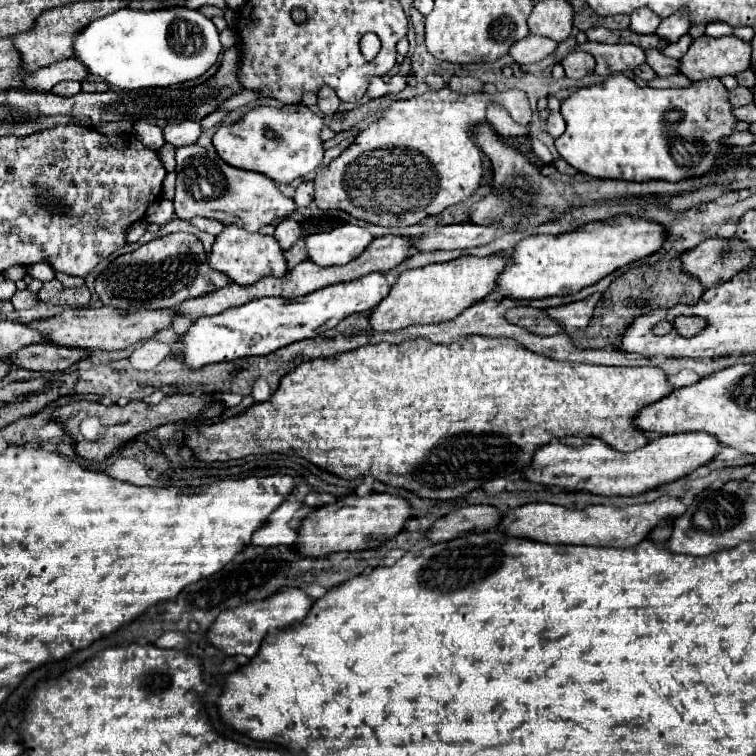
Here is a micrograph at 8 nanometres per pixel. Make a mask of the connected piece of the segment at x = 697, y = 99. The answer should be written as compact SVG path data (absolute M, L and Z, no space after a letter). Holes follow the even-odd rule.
M610 76L602 84L578 88L562 102L562 116L566 120L566 132L556 140L558 154L574 166L578 172L584 172L592 178L612 178L612 180L634 180L634 182L648 182L648 180L668 180L678 182L684 178L702 176L714 166L716 154L722 154L726 148L720 144L720 138L730 136L736 124L732 116L732 104L728 102L728 90L722 86L718 78L712 80L698 80L692 82L688 88L668 88L668 90L654 90L648 86L638 86L628 76ZM678 138L695 138L706 148L706 154L692 166L676 164L672 158L672 142Z

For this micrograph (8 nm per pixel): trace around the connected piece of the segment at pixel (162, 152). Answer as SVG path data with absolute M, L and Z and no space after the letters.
M164 144L160 150L158 150L158 156L160 156L160 160L162 160L162 164L164 164L164 168L170 172L170 170L174 170L174 152L176 152L176 148L172 146L172 144Z

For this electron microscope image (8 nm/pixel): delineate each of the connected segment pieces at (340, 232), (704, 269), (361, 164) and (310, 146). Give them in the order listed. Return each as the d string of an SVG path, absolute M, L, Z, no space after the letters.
M343 224L328 230L306 236L306 254L318 266L342 266L364 252L372 242L372 234L364 226Z
M710 238L700 242L696 248L680 254L682 270L698 276L702 288L712 288L714 284L732 280L740 270L746 270L754 256L744 244L732 244L732 252L722 254L722 246L728 240L724 238Z
M444 88L440 92L430 92L426 90L424 94L420 96L414 96L414 98L408 98L408 100L396 100L392 102L384 112L382 116L372 122L368 128L364 128L356 140L338 156L334 158L328 166L324 166L316 178L314 178L314 202L318 208L322 210L344 210L348 212L350 216L362 220L362 222L368 222L368 224L378 224L378 226L412 226L412 224L418 224L420 220L424 220L426 216L436 216L440 214L444 208L452 206L452 204L458 204L458 202L464 202L468 200L476 188L480 186L480 178L482 178L482 150L478 148L478 144L472 140L472 128L478 126L478 124L484 124L486 122L486 104L492 102L494 96L492 94L484 94L484 92L476 92L476 94L458 94L450 88Z
M304 104L282 108L258 106L244 114L238 122L222 124L214 132L212 144L226 164L242 170L256 170L276 184L288 184L296 178L304 178L320 166L324 156L320 140L322 128L324 120Z

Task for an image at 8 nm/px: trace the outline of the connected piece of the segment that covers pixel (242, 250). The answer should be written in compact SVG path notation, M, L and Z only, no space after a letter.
M226 226L218 236L212 246L212 252L208 254L208 264L216 272L226 274L232 282L242 284L242 286L252 286L264 276L284 276L288 272L286 260L282 250L278 248L278 242L272 236L262 236L262 234L250 234L244 228L238 226Z

